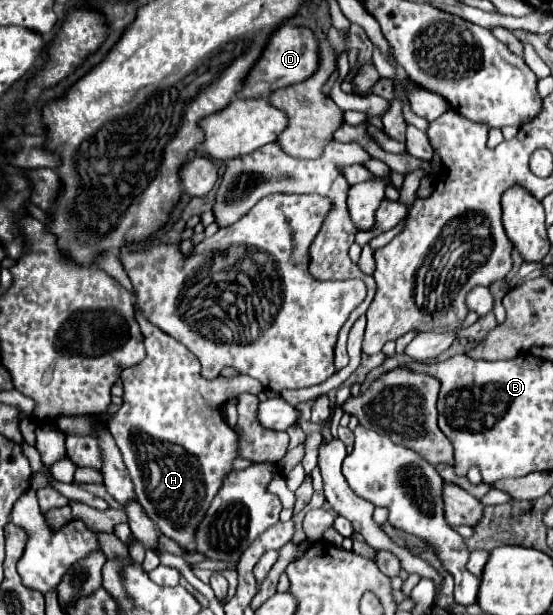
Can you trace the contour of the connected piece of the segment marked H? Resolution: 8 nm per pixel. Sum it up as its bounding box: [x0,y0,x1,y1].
[109,310,263,552]

